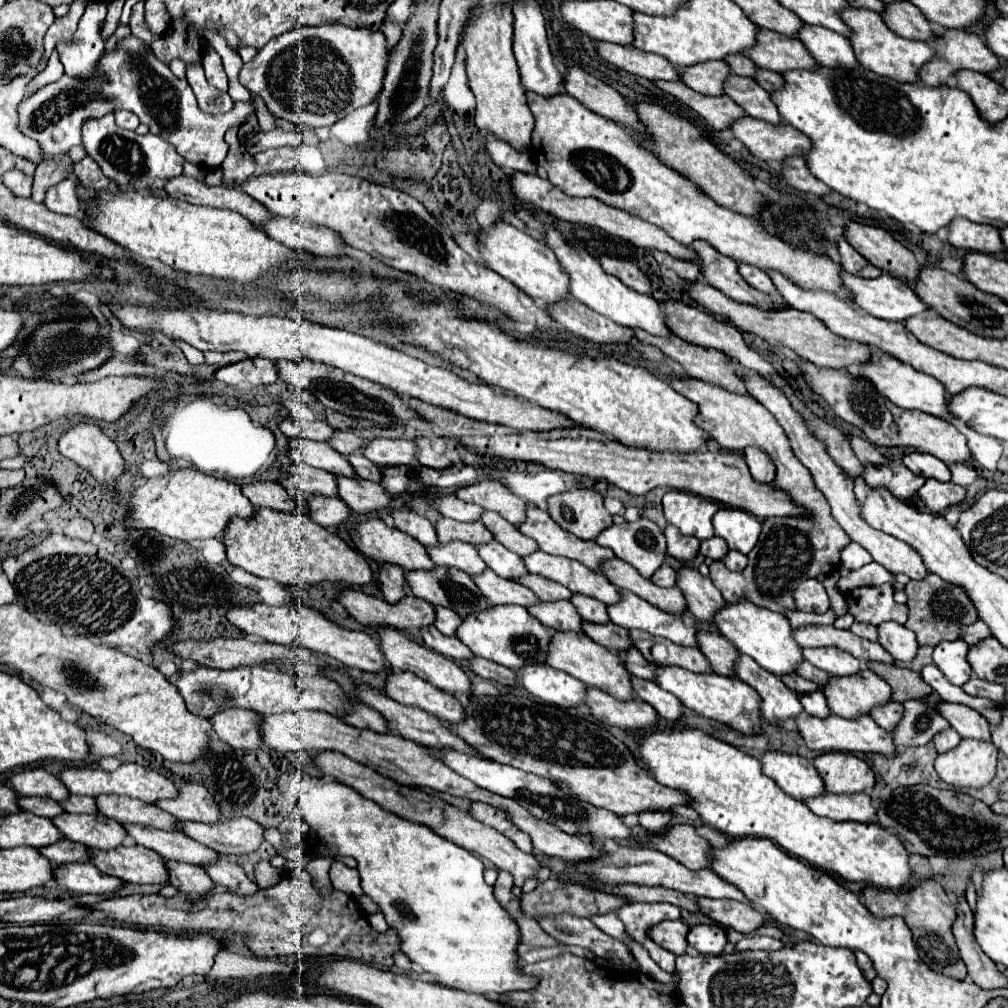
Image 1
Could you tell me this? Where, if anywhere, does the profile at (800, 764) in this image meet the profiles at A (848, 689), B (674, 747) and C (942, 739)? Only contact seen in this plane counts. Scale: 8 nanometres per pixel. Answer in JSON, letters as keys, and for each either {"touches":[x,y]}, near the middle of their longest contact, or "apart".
{"A":"apart","B":{"touches":[776,783]},"C":"apart"}

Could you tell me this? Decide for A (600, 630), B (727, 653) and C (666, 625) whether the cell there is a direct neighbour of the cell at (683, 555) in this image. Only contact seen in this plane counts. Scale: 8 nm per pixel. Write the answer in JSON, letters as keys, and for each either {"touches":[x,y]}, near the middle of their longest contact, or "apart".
{"A":"apart","B":"apart","C":"apart"}

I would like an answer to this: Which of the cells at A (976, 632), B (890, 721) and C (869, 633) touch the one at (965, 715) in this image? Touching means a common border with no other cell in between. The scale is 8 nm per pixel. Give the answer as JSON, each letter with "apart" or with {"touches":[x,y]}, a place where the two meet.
{"A":"apart","B":"apart","C":"apart"}

